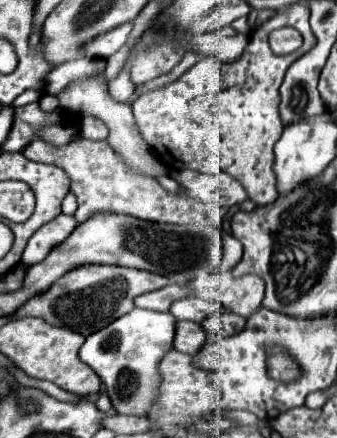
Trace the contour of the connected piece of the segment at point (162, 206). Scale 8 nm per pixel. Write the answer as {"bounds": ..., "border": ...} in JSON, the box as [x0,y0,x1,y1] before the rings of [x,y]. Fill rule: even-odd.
{"bounds":[25,138,227,226],"border":[[[83,138],[81,144],[67,144],[67,146],[53,146],[45,140],[35,140],[33,144],[29,144],[29,148],[25,148],[25,158],[33,160],[33,162],[43,162],[43,164],[55,164],[59,168],[63,168],[69,178],[71,178],[71,192],[77,196],[77,212],[75,212],[75,220],[77,224],[89,220],[91,216],[99,214],[99,212],[113,212],[113,214],[127,214],[133,218],[141,218],[141,220],[149,220],[149,222],[167,222],[167,224],[203,224],[203,226],[221,226],[227,214],[225,206],[205,206],[199,200],[193,200],[185,194],[179,196],[171,196],[169,192],[165,192],[161,188],[161,184],[153,178],[147,176],[133,176],[133,172],[129,172],[129,168],[125,168],[125,164],[121,164],[121,160],[117,160],[117,154],[109,148],[109,144],[105,142],[93,142]]]}

